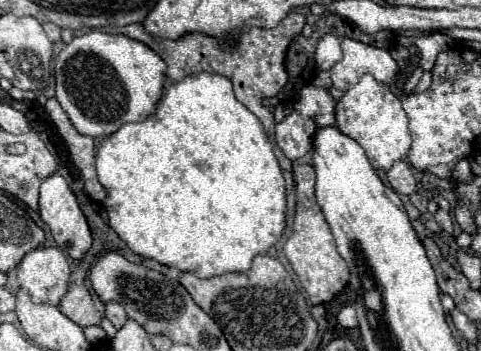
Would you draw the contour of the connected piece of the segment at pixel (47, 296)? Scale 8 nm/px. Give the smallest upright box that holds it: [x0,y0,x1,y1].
[16,247,70,305]

